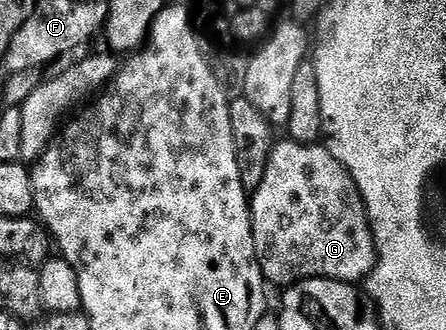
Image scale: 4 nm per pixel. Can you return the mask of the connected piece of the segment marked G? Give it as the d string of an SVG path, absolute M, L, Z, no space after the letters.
M293 141L275 142L272 153L268 157L268 169L264 173L264 181L252 192L250 199L250 220L252 221L252 233L254 234L254 244L256 245L256 257L265 277L267 284L278 286L278 289L293 287L295 283L303 283L305 279L331 279L341 283L361 284L367 275L372 273L372 269L378 263L378 250L374 247L374 234L370 228L370 219L366 215L366 206L358 193L358 187L352 181L352 177L332 157L332 153L325 145L311 145L309 143L295 143Z

